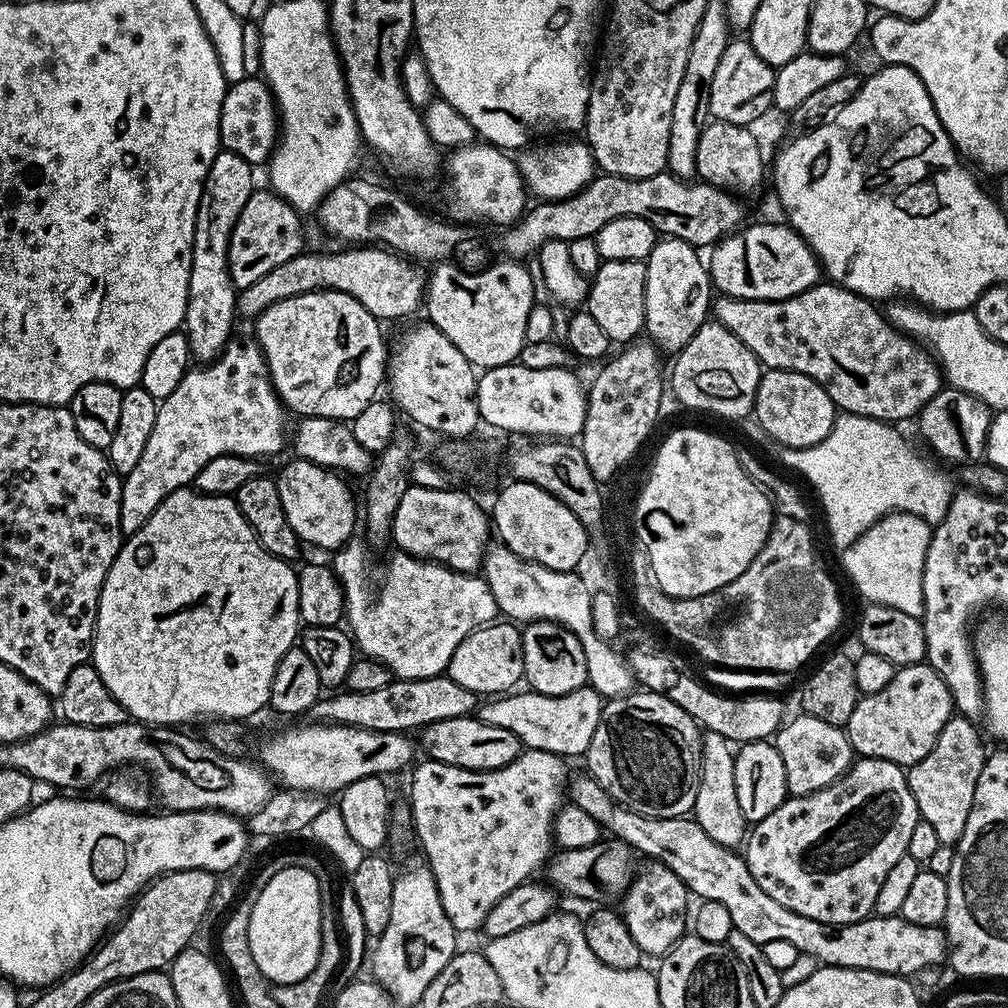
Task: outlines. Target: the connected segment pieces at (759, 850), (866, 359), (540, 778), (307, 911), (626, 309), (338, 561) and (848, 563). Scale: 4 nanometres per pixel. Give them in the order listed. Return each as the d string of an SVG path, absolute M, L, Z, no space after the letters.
M860 758L853 763L852 767L839 780L835 780L830 786L805 796L789 796L787 800L782 802L782 806L778 806L778 810L774 810L774 814L766 814L766 818L755 821L746 836L748 869L750 874L754 874L754 882L758 882L758 886L762 886L762 890L766 890L766 894L770 894L770 898L774 898L774 902L786 906L786 910L790 910L794 914L802 914L806 918L814 918L823 924L853 924L859 920L866 920L873 915L878 890L882 887L886 874L890 874L894 862L898 862L898 858L906 855L908 843L910 842L910 833L914 831L914 826L920 820L920 811L914 802L914 794L910 794L905 769L889 760Z
M836 282L815 284L810 290L785 300L743 300L720 294L714 300L714 320L741 340L765 369L781 368L814 378L841 413L887 422L919 417L926 402L942 387L940 366L932 353L895 328L883 311L876 312L873 301L832 283Z
M529 748L521 751L520 756L514 758L514 762L510 762L498 770L489 770L489 772L481 772L471 768L459 768L453 764L443 764L431 758L424 758L424 761L422 760L411 769L411 772L413 772L410 803L412 805L412 827L415 831L419 847L424 847L425 857L423 856L423 859L434 874L434 882L438 886L442 910L446 910L446 918L450 918L450 922L455 926L457 933L472 932L475 928L476 931L483 929L486 922L486 914L490 914L490 910L494 910L496 903L502 898L506 898L506 894L510 894L510 890L514 890L519 884L529 883L535 877L532 875L539 868L541 871L553 855L556 814L560 811L562 801L565 799L566 781L569 779L570 772L564 769L565 761L557 756L555 752L543 752L537 748Z
M306 866L300 868L277 867L274 878L266 882L266 890L258 894L254 910L250 914L250 954L258 962L258 970L265 981L273 985L293 984L314 966L320 957L320 883Z
M606 260L591 277L586 311L606 330L609 341L632 342L644 332L646 263L642 260Z
M353 538L343 548L335 549L330 567L340 579L344 588L344 610L346 624L355 647L360 648L369 660L382 662L397 680L426 679L443 676L448 671L450 658L454 658L454 650L476 628L493 623L497 619L498 609L494 602L494 594L484 580L483 575L456 572L439 562L425 562L397 551L396 556L388 560L388 569L384 572L384 581L380 584L380 593L376 600L368 593L368 572L364 569L364 559L370 551L363 539Z
M895 512L874 523L867 532L841 553L842 564L857 590L873 604L886 605L920 618L924 612L922 602L922 570L925 568L926 550L932 540L932 528L923 519L910 513Z

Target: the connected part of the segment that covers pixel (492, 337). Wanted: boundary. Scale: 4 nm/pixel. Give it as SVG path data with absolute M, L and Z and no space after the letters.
M500 258L478 272L465 272L452 262L440 262L427 277L426 313L435 328L442 330L473 368L483 370L519 361L526 343L526 318L534 303L534 276L512 258Z

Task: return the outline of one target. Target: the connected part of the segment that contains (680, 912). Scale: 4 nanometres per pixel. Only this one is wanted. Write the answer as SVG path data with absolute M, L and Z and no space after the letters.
M655 862L647 866L648 872L637 871L624 899L619 901L618 911L624 917L634 942L638 942L641 953L645 957L662 958L686 935L686 925L690 920L690 893L674 870Z

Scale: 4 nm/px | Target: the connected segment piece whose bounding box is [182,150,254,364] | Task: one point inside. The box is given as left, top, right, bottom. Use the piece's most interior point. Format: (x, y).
(211, 307)

